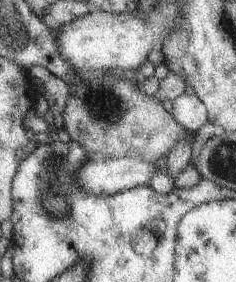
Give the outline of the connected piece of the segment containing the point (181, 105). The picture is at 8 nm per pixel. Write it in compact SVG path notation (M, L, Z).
M181 94L172 100L172 115L188 131L196 132L208 120L208 110L197 95Z

